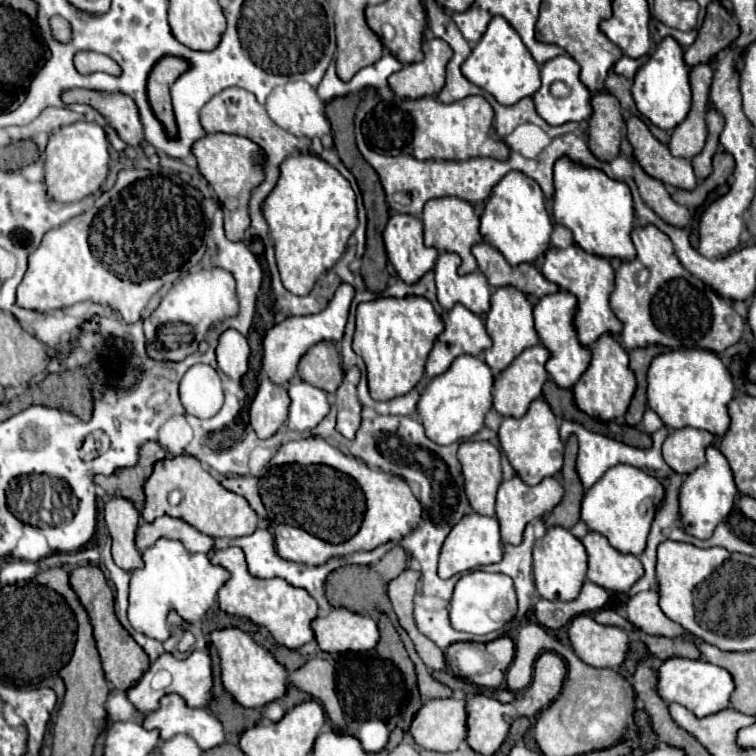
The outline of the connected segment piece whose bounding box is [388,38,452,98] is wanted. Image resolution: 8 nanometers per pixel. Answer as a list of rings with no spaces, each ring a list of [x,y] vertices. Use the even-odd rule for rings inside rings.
[[[430,38],[422,44],[424,60],[406,64],[400,72],[388,78],[390,88],[402,98],[422,98],[438,94],[446,84],[446,64],[452,58],[452,48],[440,40]]]

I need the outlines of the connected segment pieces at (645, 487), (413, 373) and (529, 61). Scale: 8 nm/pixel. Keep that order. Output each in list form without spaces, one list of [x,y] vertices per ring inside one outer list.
[[[618,464],[610,468],[590,490],[586,490],[582,502],[582,522],[586,522],[588,530],[606,536],[618,552],[640,556],[656,510],[664,502],[664,494],[664,484],[656,476],[630,464]]]
[[[406,296],[406,298],[376,298],[372,302],[364,302],[356,310],[356,332],[354,332],[354,352],[368,362],[368,388],[374,400],[392,400],[408,394],[424,376],[424,362],[436,342],[436,338],[444,332],[442,318],[434,312],[432,304],[426,298]]]
[[[500,16],[492,18],[492,22],[488,24],[488,30],[480,38],[476,48],[468,56],[468,60],[464,62],[462,74],[472,84],[490,92],[504,106],[516,104],[518,100],[532,96],[540,88],[540,68],[538,68],[538,64],[534,62],[532,54],[524,46],[522,38],[516,34],[516,30],[512,30],[512,26]]]

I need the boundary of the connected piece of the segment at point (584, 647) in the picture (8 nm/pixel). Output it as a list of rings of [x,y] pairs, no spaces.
[[[588,614],[576,616],[568,634],[578,658],[594,668],[622,666],[630,648],[628,634],[622,628],[602,626]]]

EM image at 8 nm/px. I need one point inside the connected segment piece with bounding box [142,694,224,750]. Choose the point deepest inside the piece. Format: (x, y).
(174, 716)

